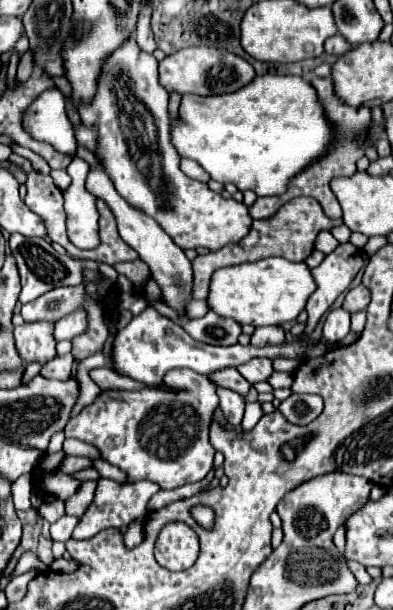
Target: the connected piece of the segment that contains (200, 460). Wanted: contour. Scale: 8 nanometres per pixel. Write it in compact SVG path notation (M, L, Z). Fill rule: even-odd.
M174 369L166 373L164 383L184 391L102 391L94 403L68 421L64 435L96 445L102 459L120 467L130 483L148 479L158 483L160 489L174 489L202 481L210 473L216 453L208 439L208 427L218 409L216 387L208 375L190 369Z

